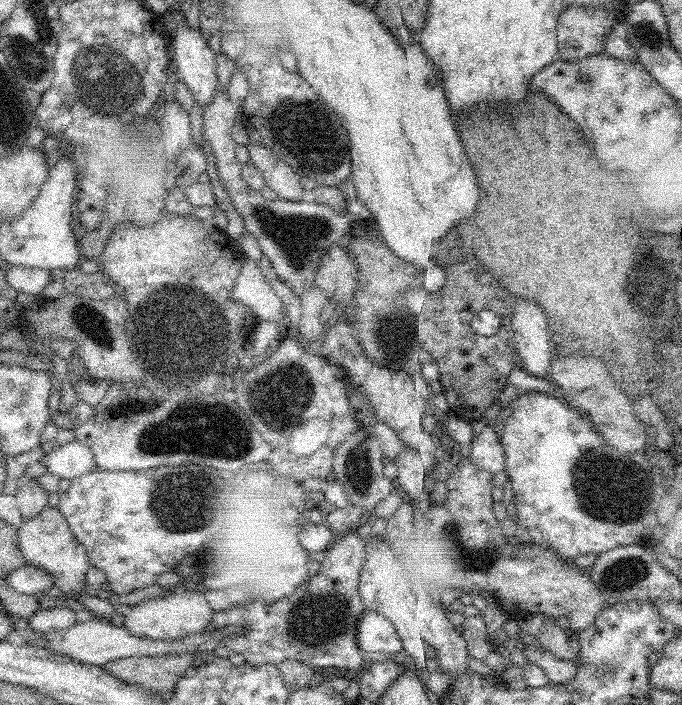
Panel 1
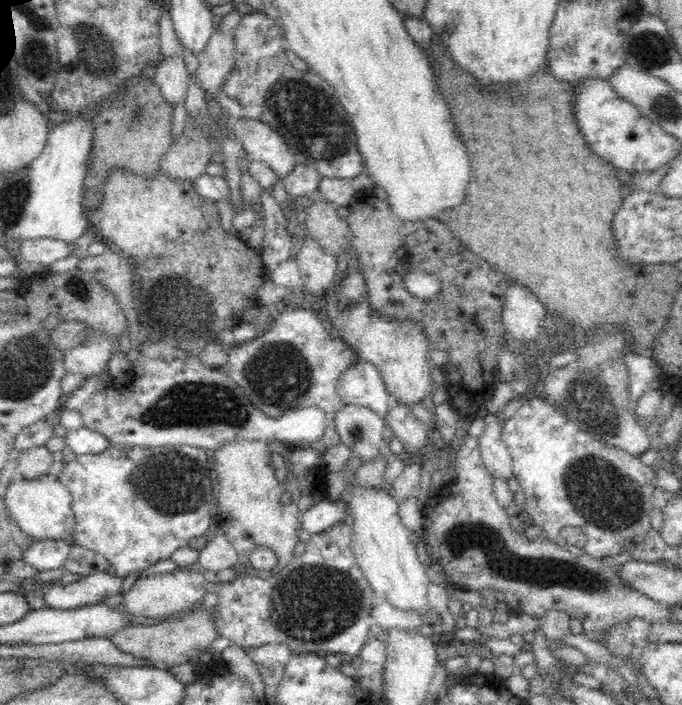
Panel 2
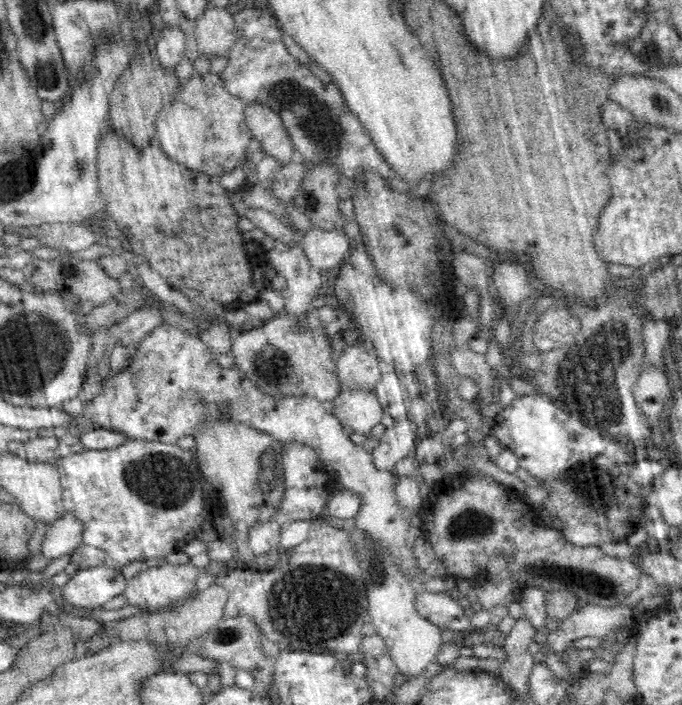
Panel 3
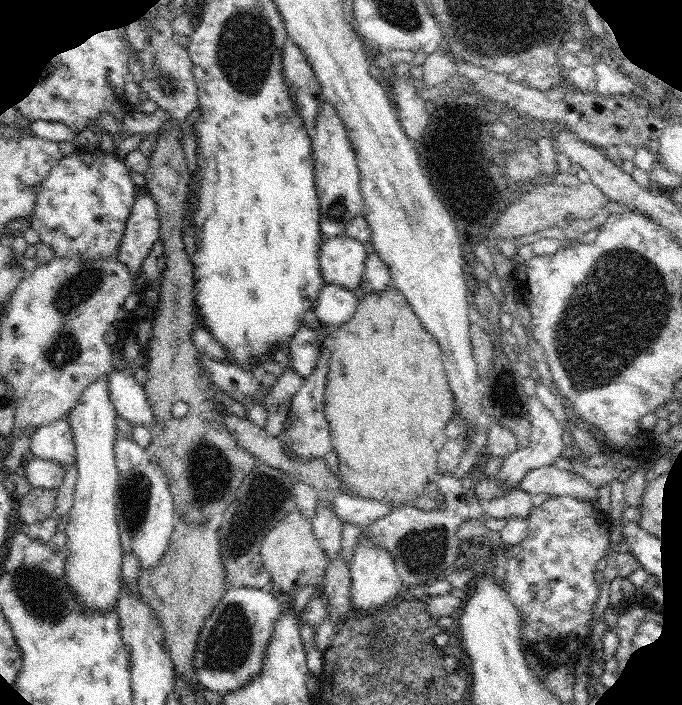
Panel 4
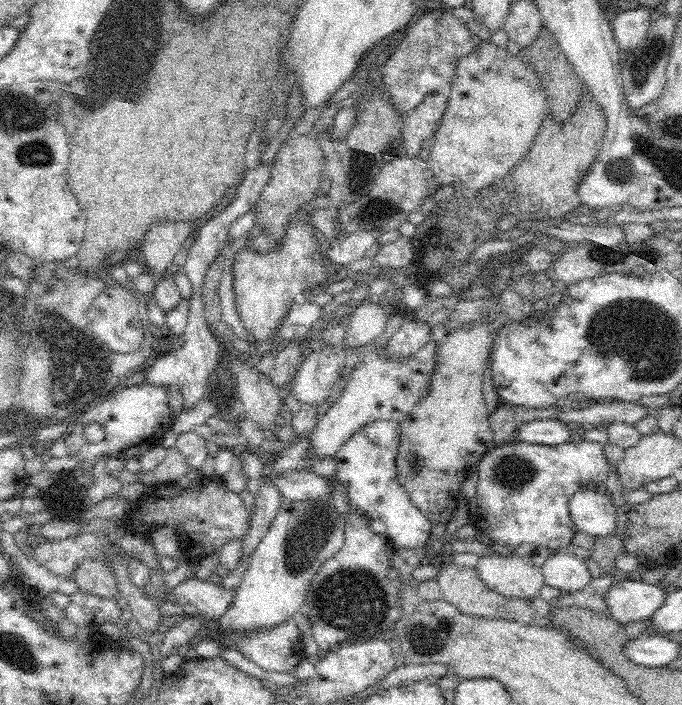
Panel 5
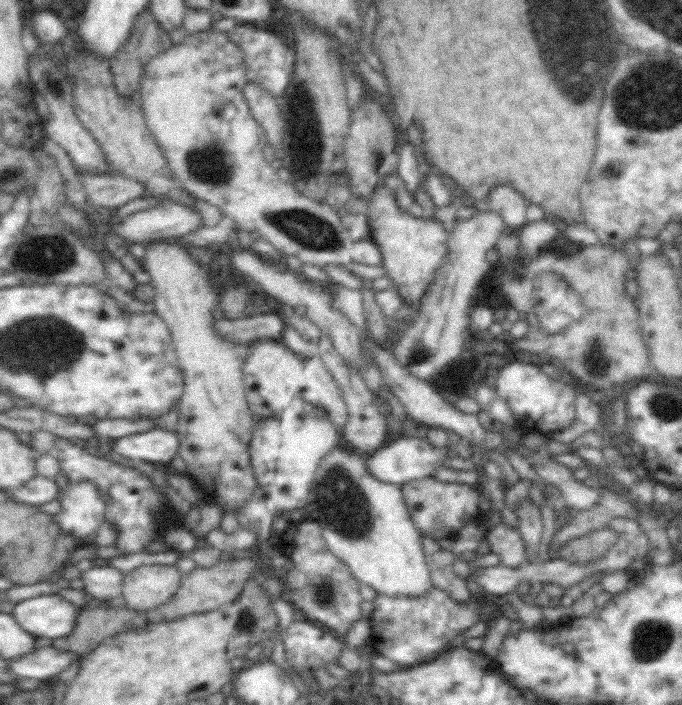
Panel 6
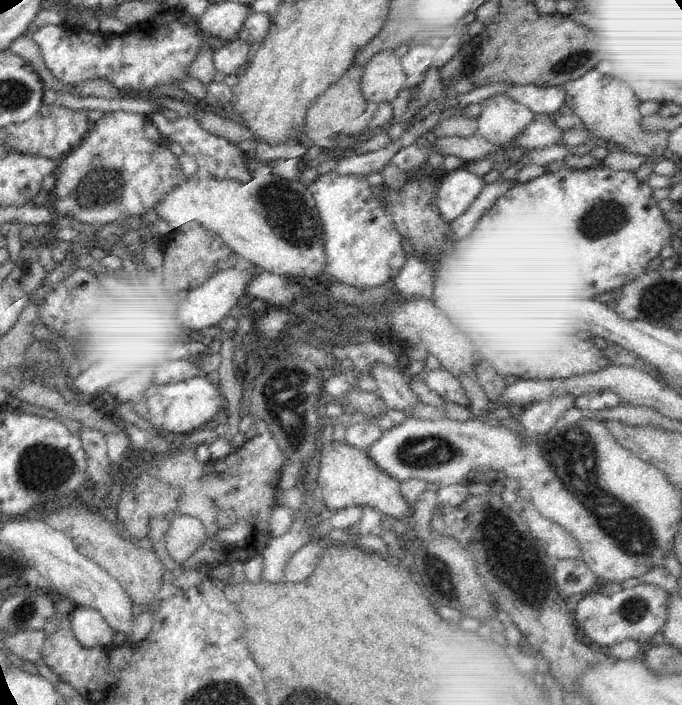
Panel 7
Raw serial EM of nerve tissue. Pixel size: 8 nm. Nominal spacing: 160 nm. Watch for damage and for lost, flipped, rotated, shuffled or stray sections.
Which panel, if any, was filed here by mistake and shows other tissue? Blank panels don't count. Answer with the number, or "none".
4

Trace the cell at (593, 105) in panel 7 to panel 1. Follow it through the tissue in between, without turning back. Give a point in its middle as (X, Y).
(46, 543)

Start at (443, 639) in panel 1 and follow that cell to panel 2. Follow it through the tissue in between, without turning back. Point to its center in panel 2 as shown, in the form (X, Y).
(385, 549)

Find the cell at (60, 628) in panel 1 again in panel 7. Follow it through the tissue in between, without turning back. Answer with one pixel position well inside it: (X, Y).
(421, 58)

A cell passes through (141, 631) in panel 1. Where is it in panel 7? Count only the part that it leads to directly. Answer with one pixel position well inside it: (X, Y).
(383, 77)

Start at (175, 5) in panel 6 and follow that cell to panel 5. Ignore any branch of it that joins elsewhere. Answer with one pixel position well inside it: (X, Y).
(522, 23)

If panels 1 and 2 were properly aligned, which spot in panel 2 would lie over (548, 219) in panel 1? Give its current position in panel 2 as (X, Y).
(549, 234)

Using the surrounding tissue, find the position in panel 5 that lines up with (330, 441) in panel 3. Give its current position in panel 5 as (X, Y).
(338, 437)

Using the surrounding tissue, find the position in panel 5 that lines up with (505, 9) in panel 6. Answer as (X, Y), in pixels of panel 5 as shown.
(193, 26)

